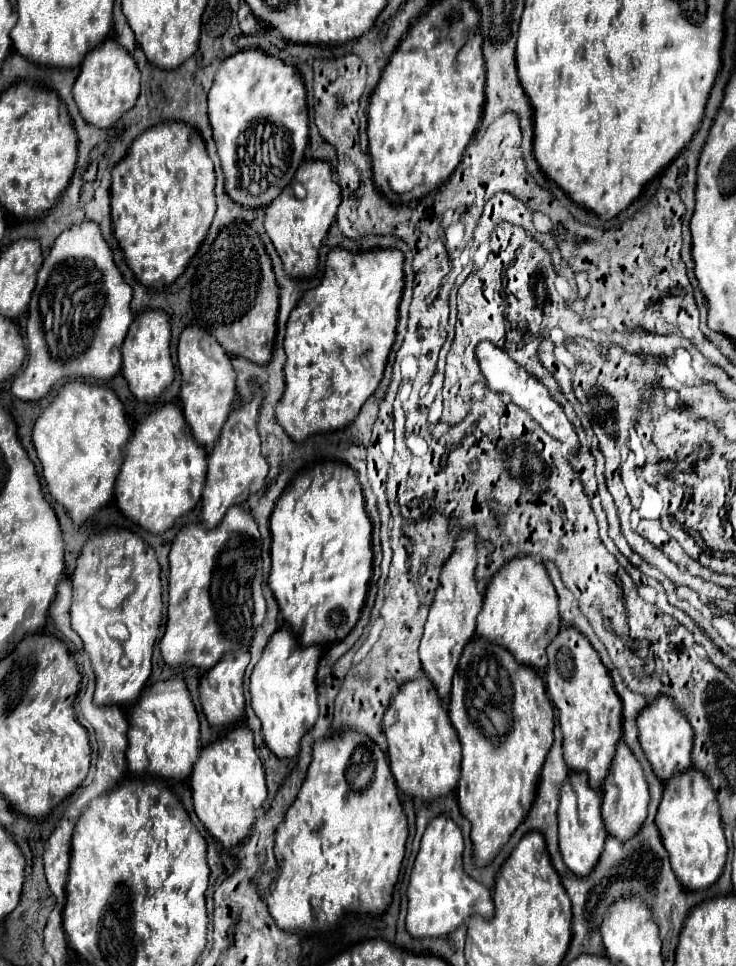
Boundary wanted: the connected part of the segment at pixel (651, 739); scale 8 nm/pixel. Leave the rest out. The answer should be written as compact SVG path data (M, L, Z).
M659 696L643 708L643 714L639 714L639 742L647 756L647 760L653 766L653 772L665 782L671 776L687 770L691 766L691 744L693 744L693 728L687 722L687 718L681 714L679 708L675 708L675 702L669 696Z

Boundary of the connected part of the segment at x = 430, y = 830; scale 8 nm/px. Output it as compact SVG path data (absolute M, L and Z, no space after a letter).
M447 812L433 818L421 838L421 848L413 864L407 886L407 932L411 938L439 938L453 932L465 918L479 914L487 920L493 916L493 896L487 886L473 880L463 868L461 828Z

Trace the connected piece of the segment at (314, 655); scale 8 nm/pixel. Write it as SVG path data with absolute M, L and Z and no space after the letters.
M279 628L275 636L271 636L269 644L263 650L261 660L253 668L251 674L251 706L261 720L261 730L267 748L277 758L293 758L299 752L301 738L315 724L317 710L317 664L321 658L321 646L303 648L291 628Z

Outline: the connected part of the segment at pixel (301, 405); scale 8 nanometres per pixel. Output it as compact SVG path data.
M333 248L327 254L327 270L323 274L323 280L319 286L307 290L303 294L303 298L297 302L297 306L293 308L289 320L287 320L287 334L285 334L285 354L287 354L287 362L285 362L285 392L283 392L283 400L277 406L277 420L279 424L287 430L287 434L295 440L295 442L303 442L307 436L317 434L317 432L329 432L329 430L341 430L345 426L349 426L355 416L359 414L361 406L365 404L365 400L375 392L375 388L379 386L381 378L383 378L383 370L385 370L385 362L389 356L389 350L395 342L395 334L397 334L397 324L399 324L399 300L401 300L401 292L403 292L403 280L405 280L405 272L403 272L403 262L405 256L401 250L397 248L375 248L375 250L367 250L367 252L349 252L345 248Z

